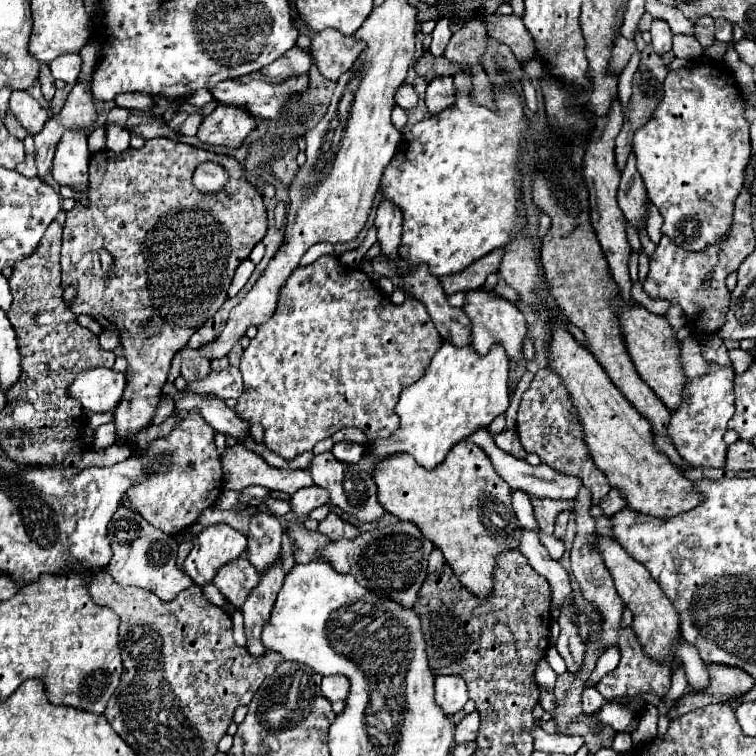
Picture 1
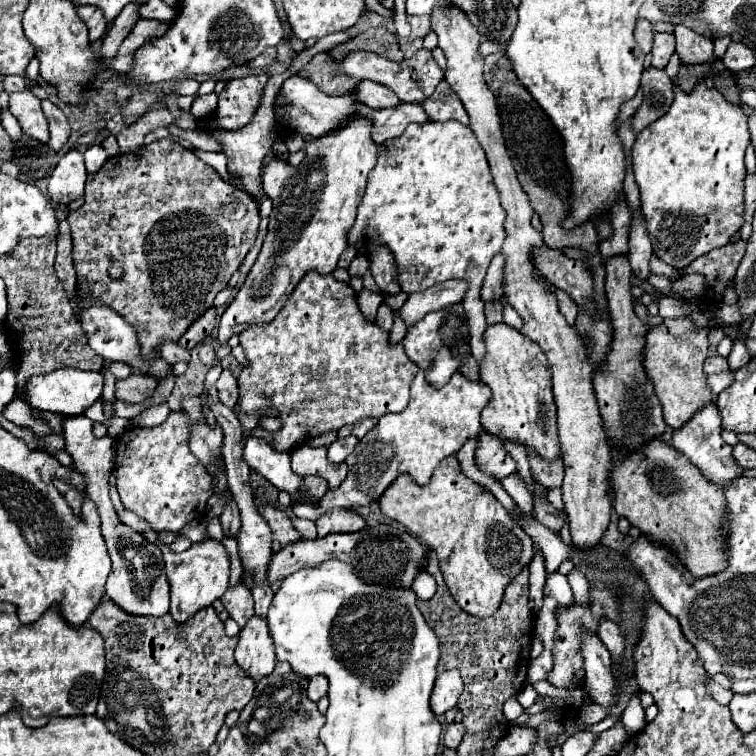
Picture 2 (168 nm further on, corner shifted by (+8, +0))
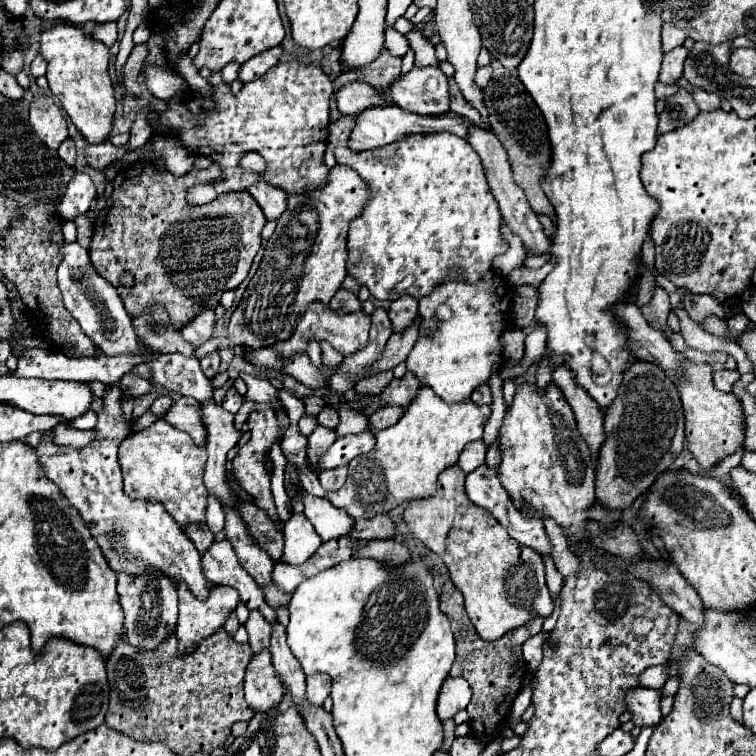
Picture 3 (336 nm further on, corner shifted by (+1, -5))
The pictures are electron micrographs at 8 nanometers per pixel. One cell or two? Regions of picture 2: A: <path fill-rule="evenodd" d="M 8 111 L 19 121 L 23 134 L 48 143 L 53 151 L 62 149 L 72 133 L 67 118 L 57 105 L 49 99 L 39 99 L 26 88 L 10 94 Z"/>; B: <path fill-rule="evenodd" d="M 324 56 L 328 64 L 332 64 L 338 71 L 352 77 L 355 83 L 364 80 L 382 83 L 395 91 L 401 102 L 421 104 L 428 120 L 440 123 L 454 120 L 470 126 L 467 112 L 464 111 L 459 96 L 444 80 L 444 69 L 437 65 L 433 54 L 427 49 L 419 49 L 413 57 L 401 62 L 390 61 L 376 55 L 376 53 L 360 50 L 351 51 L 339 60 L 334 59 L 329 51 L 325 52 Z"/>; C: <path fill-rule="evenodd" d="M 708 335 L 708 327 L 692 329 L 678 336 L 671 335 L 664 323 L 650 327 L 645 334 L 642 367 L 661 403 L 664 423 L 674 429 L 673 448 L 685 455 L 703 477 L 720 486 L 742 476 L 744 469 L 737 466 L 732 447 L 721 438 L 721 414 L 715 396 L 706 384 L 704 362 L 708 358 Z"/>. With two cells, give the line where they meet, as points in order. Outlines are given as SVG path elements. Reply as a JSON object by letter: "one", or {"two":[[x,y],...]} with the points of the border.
{"A":{"two":[[41,100],[40,107],[47,124],[48,142]]},"B":{"two":[[443,80],[436,85],[422,104]]},"C":{"two":[[714,401],[707,401],[680,427],[674,430]]}}

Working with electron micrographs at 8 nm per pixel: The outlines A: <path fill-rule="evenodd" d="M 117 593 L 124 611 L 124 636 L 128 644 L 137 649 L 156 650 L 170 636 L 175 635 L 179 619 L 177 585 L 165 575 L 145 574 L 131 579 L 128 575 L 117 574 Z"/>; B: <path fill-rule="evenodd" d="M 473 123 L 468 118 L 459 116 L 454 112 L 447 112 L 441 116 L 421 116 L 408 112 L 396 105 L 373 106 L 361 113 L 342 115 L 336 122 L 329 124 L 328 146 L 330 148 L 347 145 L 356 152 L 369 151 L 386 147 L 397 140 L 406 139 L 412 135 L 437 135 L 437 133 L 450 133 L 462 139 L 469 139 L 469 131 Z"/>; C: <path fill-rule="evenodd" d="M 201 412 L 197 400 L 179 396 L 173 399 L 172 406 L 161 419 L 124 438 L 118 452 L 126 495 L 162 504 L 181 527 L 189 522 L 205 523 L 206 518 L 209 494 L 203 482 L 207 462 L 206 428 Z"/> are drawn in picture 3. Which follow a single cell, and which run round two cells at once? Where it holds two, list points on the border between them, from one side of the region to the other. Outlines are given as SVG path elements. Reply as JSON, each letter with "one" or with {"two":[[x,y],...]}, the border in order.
{"A":"one","B":{"two":[[359,113],[352,123],[348,145]]},"C":{"two":[[161,419],[178,430],[185,431],[196,444],[204,445]]}}

